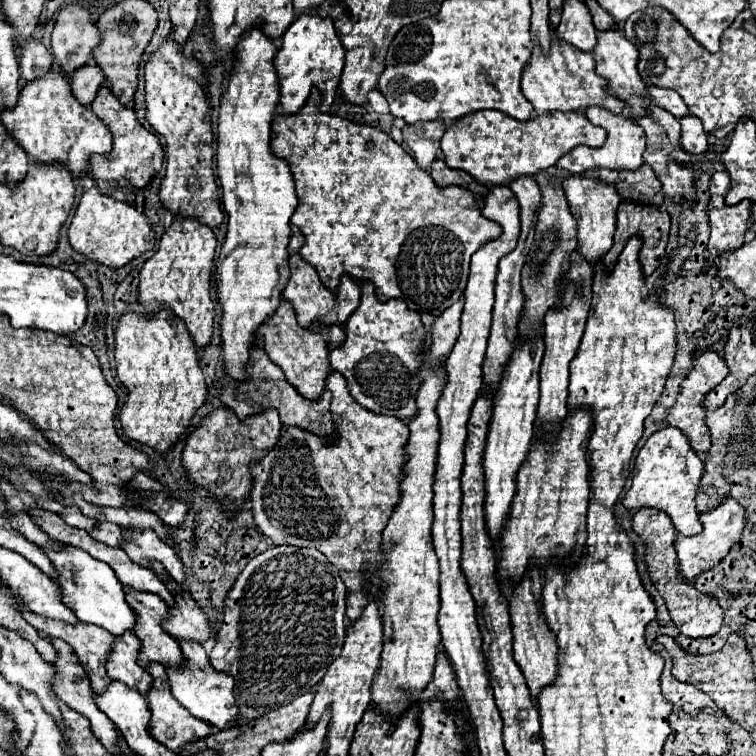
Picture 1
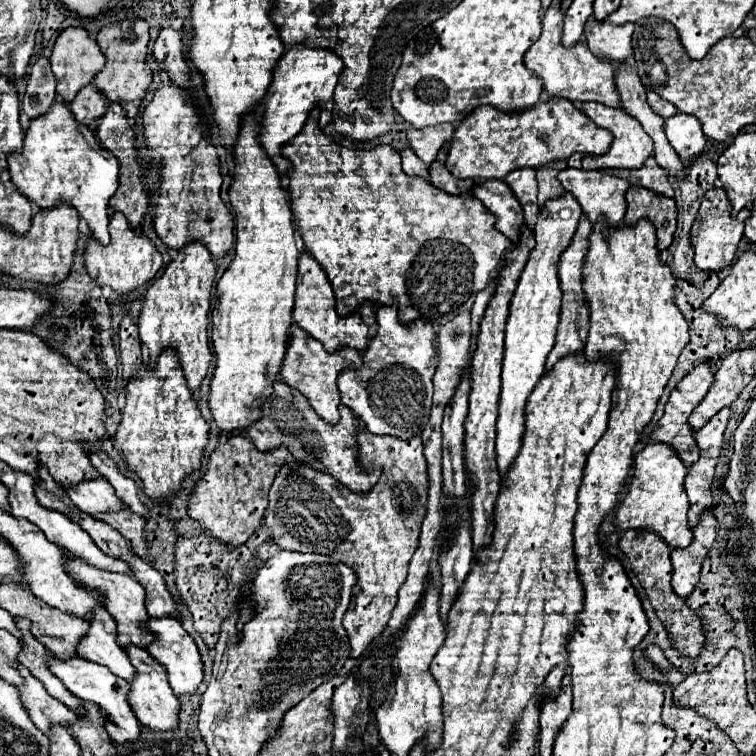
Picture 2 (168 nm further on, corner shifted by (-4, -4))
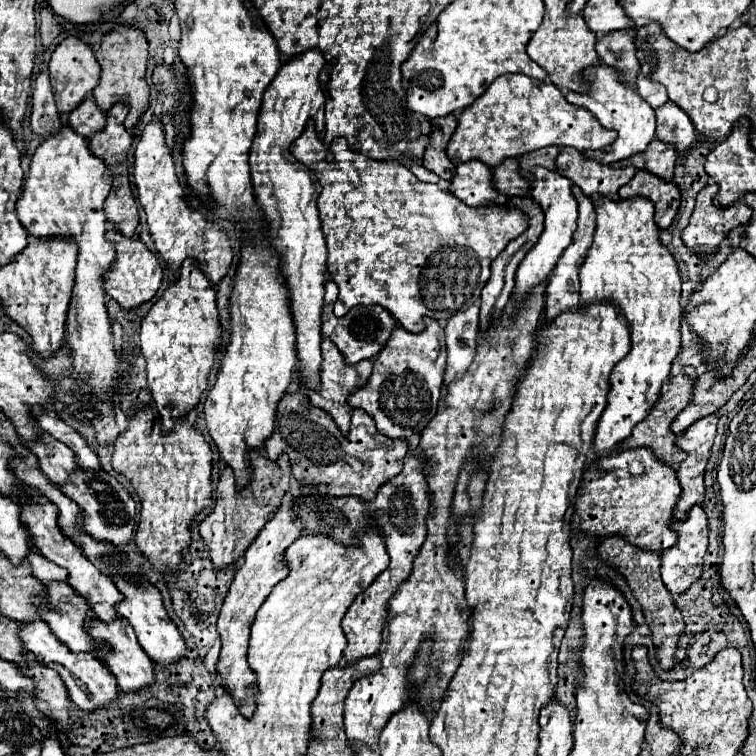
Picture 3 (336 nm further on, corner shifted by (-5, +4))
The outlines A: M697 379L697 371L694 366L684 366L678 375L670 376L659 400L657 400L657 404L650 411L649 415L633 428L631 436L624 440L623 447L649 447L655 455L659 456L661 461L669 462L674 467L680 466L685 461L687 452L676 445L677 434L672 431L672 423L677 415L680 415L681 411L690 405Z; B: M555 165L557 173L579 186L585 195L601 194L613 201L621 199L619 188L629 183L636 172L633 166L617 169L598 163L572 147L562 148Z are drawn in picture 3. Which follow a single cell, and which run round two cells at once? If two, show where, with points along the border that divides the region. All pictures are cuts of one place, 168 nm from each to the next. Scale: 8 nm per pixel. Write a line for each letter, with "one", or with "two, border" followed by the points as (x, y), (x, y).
A: one
B: one

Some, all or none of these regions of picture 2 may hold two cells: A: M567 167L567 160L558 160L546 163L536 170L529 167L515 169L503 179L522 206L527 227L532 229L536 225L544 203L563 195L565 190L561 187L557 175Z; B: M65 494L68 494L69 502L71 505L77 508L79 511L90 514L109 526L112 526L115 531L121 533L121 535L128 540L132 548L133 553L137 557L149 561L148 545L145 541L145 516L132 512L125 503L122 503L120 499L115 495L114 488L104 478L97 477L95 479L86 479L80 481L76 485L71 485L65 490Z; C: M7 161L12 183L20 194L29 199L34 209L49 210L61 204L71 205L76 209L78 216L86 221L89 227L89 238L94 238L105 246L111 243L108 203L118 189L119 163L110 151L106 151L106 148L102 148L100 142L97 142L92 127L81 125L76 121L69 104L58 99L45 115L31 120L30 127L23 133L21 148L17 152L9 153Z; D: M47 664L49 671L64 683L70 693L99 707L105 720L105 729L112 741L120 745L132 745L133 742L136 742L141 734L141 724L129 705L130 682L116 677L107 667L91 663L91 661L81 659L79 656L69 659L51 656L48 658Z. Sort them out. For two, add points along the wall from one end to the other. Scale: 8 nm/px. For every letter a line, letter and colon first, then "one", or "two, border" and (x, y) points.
A: two, border (535, 170), (535, 181), (537, 184), (536, 201), (540, 208)
B: two, border (127, 507), (115, 511), (103, 511), (93, 516)
C: one
D: one

